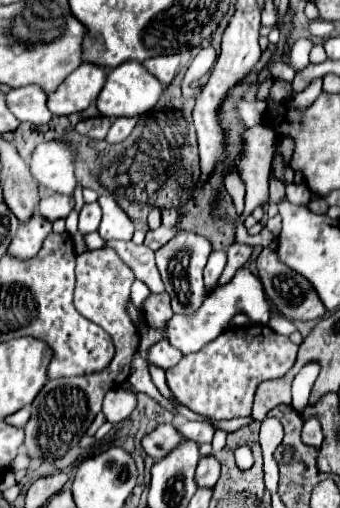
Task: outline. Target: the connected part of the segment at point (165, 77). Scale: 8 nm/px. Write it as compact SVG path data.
M160 55L160 57L146 59L142 65L154 77L158 77L158 81L162 81L162 85L168 85L174 79L174 75L176 75L176 69L180 65L180 59L178 59L178 55Z

